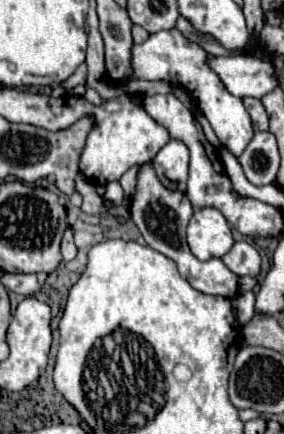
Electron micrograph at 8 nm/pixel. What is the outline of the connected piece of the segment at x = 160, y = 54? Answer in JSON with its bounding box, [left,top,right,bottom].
[132,29,254,157]

